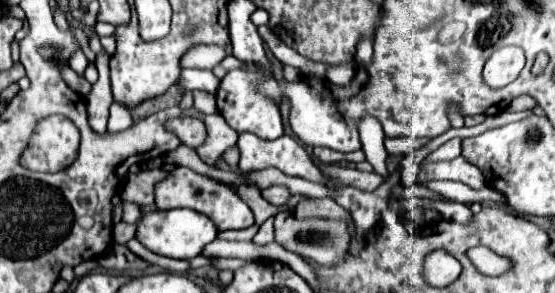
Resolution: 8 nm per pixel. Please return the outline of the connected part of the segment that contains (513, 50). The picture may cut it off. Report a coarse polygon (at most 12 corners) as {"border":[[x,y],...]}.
{"border":[[516,46],[500,48],[482,70],[490,88],[518,78],[526,62]]}

